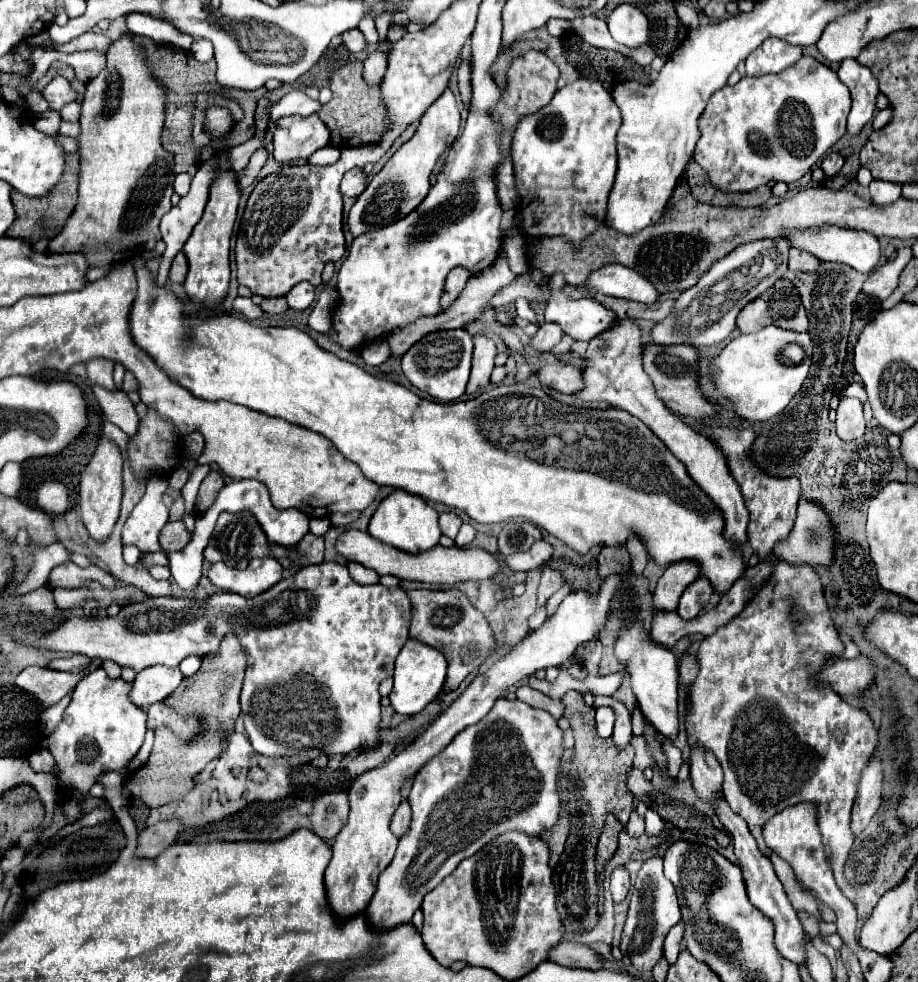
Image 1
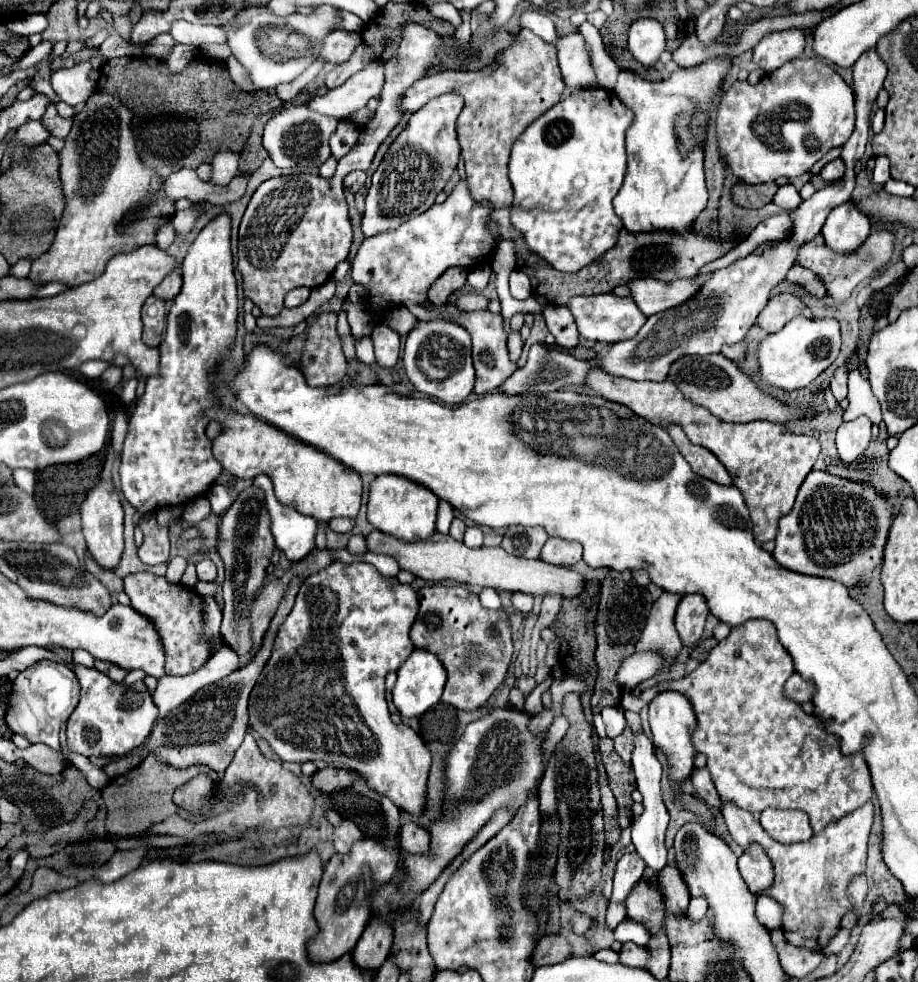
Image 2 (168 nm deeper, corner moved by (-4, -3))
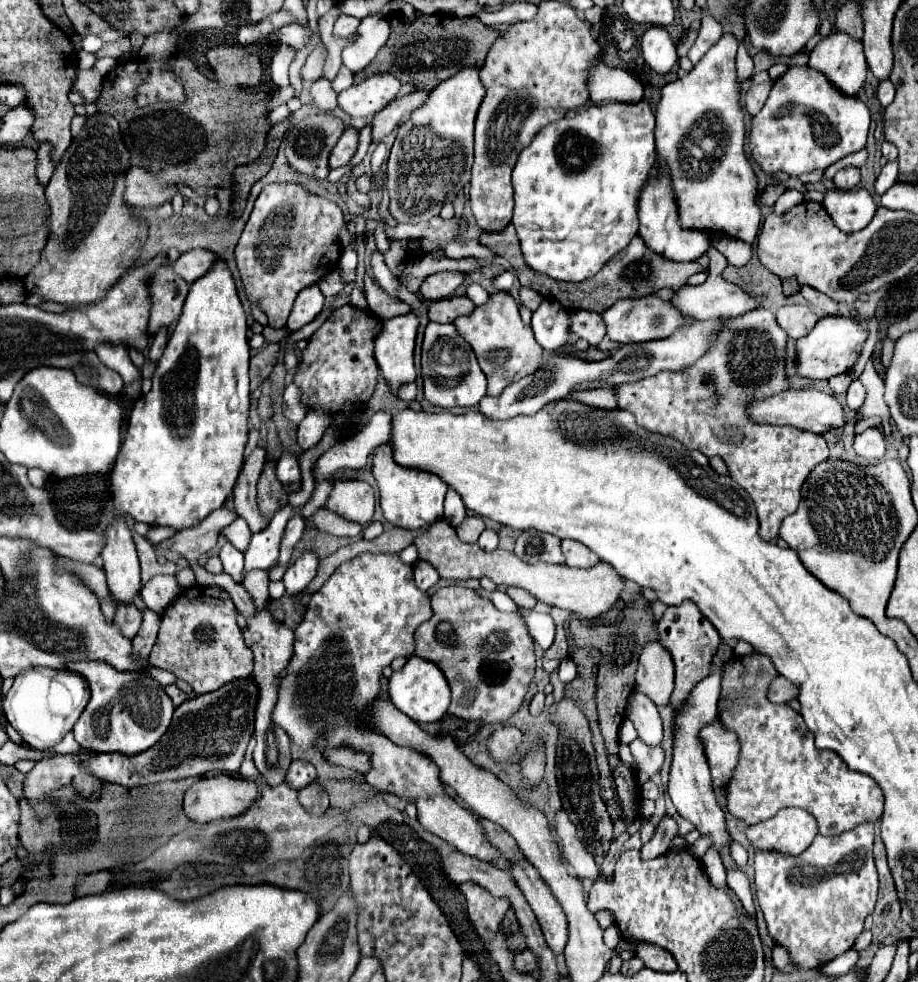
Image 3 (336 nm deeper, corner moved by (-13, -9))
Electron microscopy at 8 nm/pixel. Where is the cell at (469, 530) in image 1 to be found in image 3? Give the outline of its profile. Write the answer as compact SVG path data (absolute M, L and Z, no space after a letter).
M485 530L481 536L479 536L479 546L483 550L495 550L497 548L497 542L499 542L499 536L495 530Z

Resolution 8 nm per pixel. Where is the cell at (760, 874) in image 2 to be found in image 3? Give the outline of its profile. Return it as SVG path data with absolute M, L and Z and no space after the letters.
M732 843L730 847L730 855L738 868L741 869L747 864L748 853L739 843Z

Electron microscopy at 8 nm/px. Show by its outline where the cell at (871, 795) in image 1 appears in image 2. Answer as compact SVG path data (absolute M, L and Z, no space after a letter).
M720 800L720 812L726 820L726 826L732 838L744 848L750 842L758 842L768 858L774 864L776 880L768 890L776 902L784 906L784 922L782 930L786 940L794 946L804 946L810 950L820 950L828 944L828 940L838 932L840 918L850 910L850 900L846 896L846 886L854 874L862 874L866 868L866 842L872 828L874 806L866 802L858 810L844 816L840 822L834 822L822 834L814 834L808 842L798 842L784 846L774 842L752 818L750 812L738 808L734 802Z

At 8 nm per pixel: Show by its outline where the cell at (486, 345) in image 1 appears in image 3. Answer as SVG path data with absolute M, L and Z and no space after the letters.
M509 292L491 294L483 306L477 306L471 312L471 316L459 316L453 324L479 358L479 366L489 382L489 396L499 396L505 386L537 372L543 366L543 350L533 340L533 330L523 324L519 316L519 304Z

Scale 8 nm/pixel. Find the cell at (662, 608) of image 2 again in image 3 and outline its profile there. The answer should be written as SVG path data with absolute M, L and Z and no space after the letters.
M659 642L647 644L639 658L635 688L645 692L655 704L665 706L673 692L673 678L675 666L669 652Z

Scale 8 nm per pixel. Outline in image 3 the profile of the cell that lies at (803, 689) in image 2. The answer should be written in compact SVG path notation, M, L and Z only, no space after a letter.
M777 676L777 678L773 680L773 684L769 686L767 696L769 696L769 700L771 700L773 704L785 704L785 702L789 702L791 698L797 698L797 686L793 686L787 678Z

